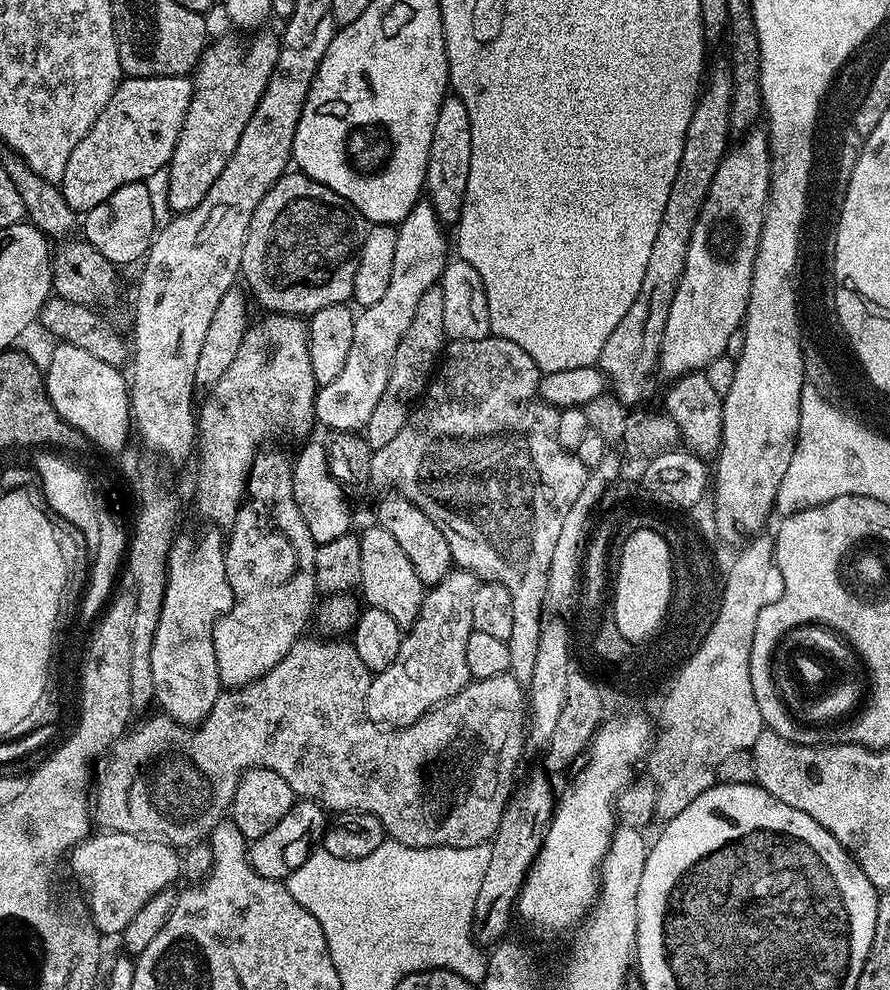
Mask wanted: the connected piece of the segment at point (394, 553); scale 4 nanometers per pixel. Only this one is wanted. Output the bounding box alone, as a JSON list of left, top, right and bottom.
[358,526,426,630]

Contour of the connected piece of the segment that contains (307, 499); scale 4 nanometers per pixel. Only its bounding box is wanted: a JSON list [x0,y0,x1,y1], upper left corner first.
[292,439,352,545]

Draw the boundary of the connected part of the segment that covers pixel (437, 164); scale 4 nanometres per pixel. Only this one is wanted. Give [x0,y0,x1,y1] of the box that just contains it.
[424,94,470,226]

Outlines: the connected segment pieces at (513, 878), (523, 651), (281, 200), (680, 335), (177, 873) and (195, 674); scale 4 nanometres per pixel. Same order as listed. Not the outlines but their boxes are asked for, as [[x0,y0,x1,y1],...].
[[474,775,554,946],[370,334,590,682],[242,170,369,318],[659,143,771,378],[70,830,181,937],[150,526,232,726]]

